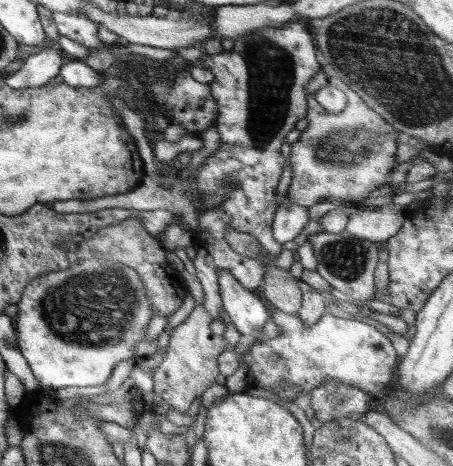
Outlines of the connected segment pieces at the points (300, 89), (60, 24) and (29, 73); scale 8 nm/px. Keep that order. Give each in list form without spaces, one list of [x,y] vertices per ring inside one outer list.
[[[289,22],[281,28],[263,28],[256,32],[249,32],[246,36],[233,42],[228,52],[220,55],[203,56],[204,68],[214,74],[214,81],[210,82],[211,95],[218,105],[219,115],[216,117],[216,130],[220,135],[220,146],[216,153],[211,154],[205,160],[205,164],[195,172],[195,182],[201,194],[207,194],[211,190],[223,188],[225,180],[233,180],[233,189],[225,196],[227,198],[218,206],[207,209],[198,209],[198,229],[194,232],[191,244],[196,250],[193,264],[196,274],[200,279],[204,290],[203,305],[208,314],[214,319],[220,319],[218,310],[223,308],[220,296],[217,274],[220,271],[228,271],[245,289],[258,293],[262,286],[264,267],[261,260],[246,258],[238,254],[229,246],[225,239],[226,230],[248,233],[254,235],[257,241],[265,248],[267,257],[276,258],[282,250],[279,242],[274,240],[272,234],[272,222],[276,212],[276,187],[286,161],[280,153],[280,146],[284,144],[284,138],[288,132],[294,129],[298,120],[305,118],[308,112],[307,85],[316,73],[321,70],[316,54],[315,43],[310,30],[305,24]]]
[[[53,12],[52,20],[60,35],[70,38],[74,42],[86,45],[92,50],[103,48],[98,38],[98,28],[91,19],[83,14],[74,12]]]
[[[44,47],[40,52],[25,58],[21,68],[4,80],[13,90],[44,87],[59,74],[63,53],[59,48]]]

